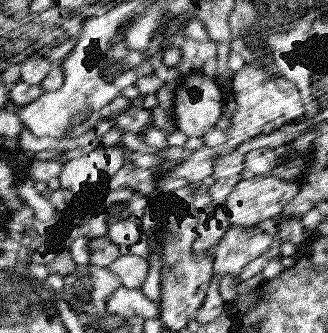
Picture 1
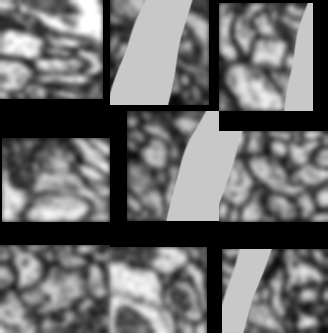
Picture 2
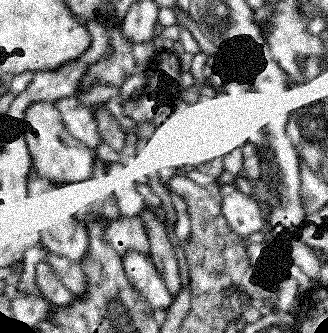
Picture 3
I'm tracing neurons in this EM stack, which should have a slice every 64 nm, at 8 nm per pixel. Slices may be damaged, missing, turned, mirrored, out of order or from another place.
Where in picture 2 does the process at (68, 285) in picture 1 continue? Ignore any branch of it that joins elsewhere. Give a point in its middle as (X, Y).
(11, 313)

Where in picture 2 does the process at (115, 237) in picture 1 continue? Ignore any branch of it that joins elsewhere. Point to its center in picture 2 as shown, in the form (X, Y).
(299, 154)

